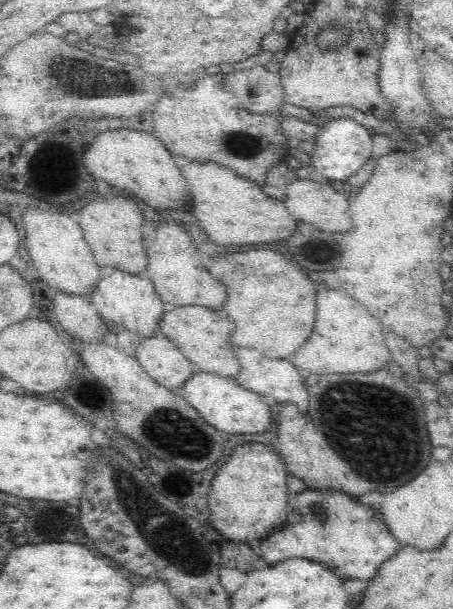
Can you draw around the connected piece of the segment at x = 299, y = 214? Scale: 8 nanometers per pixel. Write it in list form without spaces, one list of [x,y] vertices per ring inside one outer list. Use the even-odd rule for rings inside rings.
[[[297,178],[285,188],[284,199],[287,212],[295,220],[305,221],[305,223],[311,224],[321,231],[333,233],[347,232],[353,229],[353,225],[351,225],[349,220],[347,207],[339,205],[339,203],[343,203],[344,199],[329,184],[322,185],[314,180]]]

